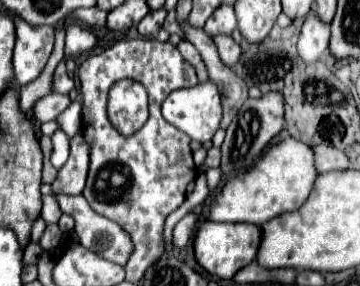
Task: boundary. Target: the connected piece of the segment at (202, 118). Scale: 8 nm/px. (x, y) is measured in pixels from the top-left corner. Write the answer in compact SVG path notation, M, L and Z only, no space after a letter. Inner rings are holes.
M211 83L173 91L163 103L163 117L193 141L211 141L221 121L221 95Z

